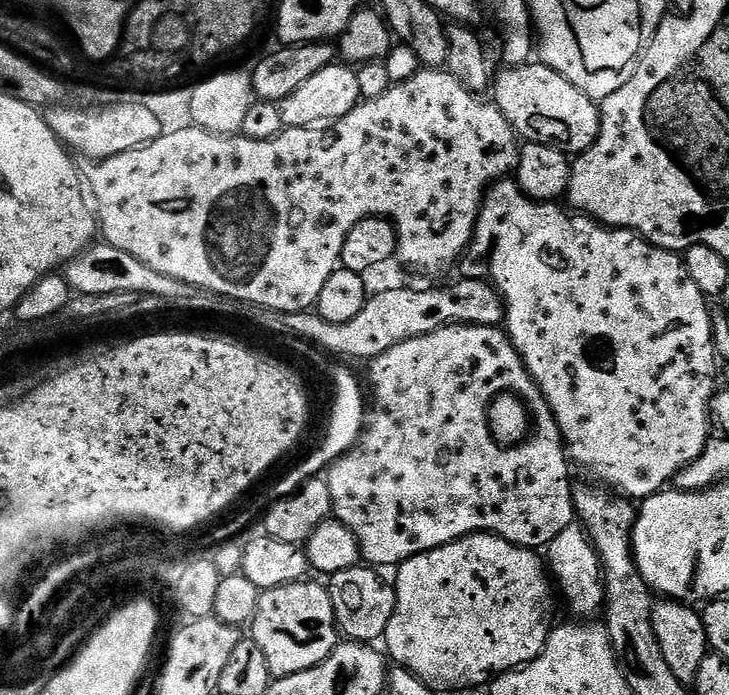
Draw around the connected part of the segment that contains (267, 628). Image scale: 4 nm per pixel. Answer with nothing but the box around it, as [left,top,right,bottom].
[250,583,338,677]

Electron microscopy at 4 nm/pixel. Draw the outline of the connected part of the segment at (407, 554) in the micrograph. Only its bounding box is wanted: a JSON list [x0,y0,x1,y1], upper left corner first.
[326,324,576,566]

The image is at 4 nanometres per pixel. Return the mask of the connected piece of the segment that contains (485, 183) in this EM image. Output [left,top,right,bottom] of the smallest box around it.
[82,68,521,312]

